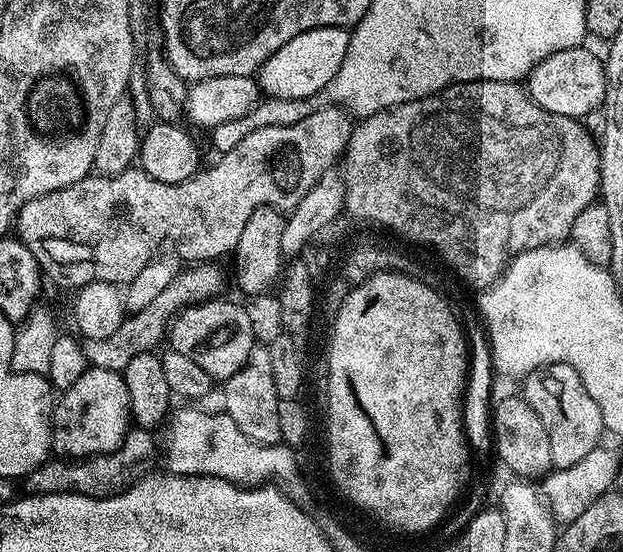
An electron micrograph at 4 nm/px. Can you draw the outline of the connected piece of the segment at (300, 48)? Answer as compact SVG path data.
M315 28L298 34L298 38L290 38L290 42L286 42L286 46L282 46L282 50L274 53L260 68L259 87L280 102L306 100L315 97L315 92L323 93L338 74L342 58L346 58L349 35L346 28Z

